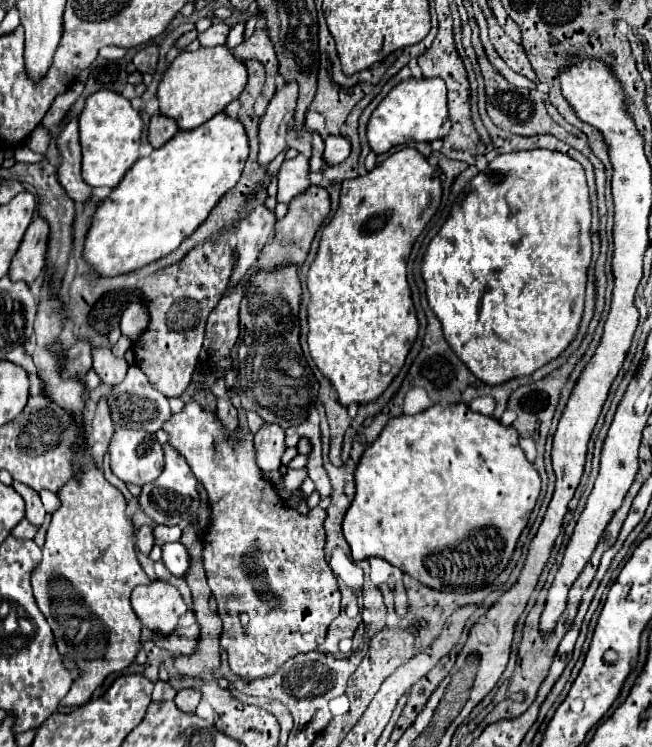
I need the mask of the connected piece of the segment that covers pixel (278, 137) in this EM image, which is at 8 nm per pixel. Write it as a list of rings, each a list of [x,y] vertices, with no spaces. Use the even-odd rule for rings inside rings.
[[[286,81],[280,91],[268,103],[268,109],[260,121],[260,153],[258,163],[268,165],[286,147],[286,133],[294,119],[298,97],[296,81]]]

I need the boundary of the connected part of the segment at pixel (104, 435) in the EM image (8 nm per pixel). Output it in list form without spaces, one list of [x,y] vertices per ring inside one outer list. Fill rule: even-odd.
[[[102,397],[98,401],[96,415],[92,419],[92,435],[90,435],[90,439],[92,439],[90,441],[90,453],[96,461],[96,465],[100,465],[112,435],[114,435],[114,423],[110,419],[110,409],[108,409],[108,403],[106,403],[106,397]]]

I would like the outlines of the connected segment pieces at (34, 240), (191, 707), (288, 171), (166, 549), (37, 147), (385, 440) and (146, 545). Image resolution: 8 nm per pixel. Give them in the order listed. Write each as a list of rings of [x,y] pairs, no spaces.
[[[36,217],[26,229],[24,241],[12,259],[10,277],[14,281],[26,281],[28,285],[40,277],[46,269],[46,251],[48,251],[50,225],[46,219]]]
[[[182,689],[176,693],[174,697],[176,707],[180,707],[184,713],[194,713],[198,703],[200,703],[200,693],[194,689]]]
[[[298,155],[292,161],[284,161],[278,173],[278,201],[290,203],[294,197],[302,195],[304,189],[308,189],[310,183],[310,159],[304,155]]]
[[[180,541],[162,545],[162,561],[168,567],[168,571],[180,579],[184,579],[190,569],[190,553]]]
[[[42,125],[30,135],[28,139],[28,147],[34,151],[34,153],[46,153],[48,151],[48,143],[50,143],[50,131],[44,129]]]
[[[464,403],[446,405],[446,407],[432,405],[430,409],[426,409],[422,413],[400,415],[400,417],[394,417],[392,421],[388,421],[388,425],[380,433],[380,437],[364,451],[364,455],[358,463],[358,469],[356,469],[356,495],[354,495],[350,509],[346,511],[342,527],[344,527],[344,537],[352,549],[354,561],[380,557],[432,589],[464,595],[464,593],[474,593],[478,589],[484,589],[494,579],[498,579],[498,575],[506,569],[506,565],[514,553],[516,541],[528,523],[528,515],[532,513],[532,509],[538,501],[538,495],[540,495],[540,475],[534,469],[534,465],[526,459],[524,451],[520,449],[518,433],[514,427],[504,427],[494,417],[474,413]]]
[[[140,527],[136,531],[136,547],[140,553],[150,555],[152,547],[154,547],[154,535],[152,535],[152,527]]]

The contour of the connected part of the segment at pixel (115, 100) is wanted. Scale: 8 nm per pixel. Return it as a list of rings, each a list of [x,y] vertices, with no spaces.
[[[96,91],[86,99],[80,115],[80,145],[82,145],[82,177],[90,187],[114,189],[126,171],[138,161],[138,149],[144,123],[140,113],[128,99],[114,91]]]

